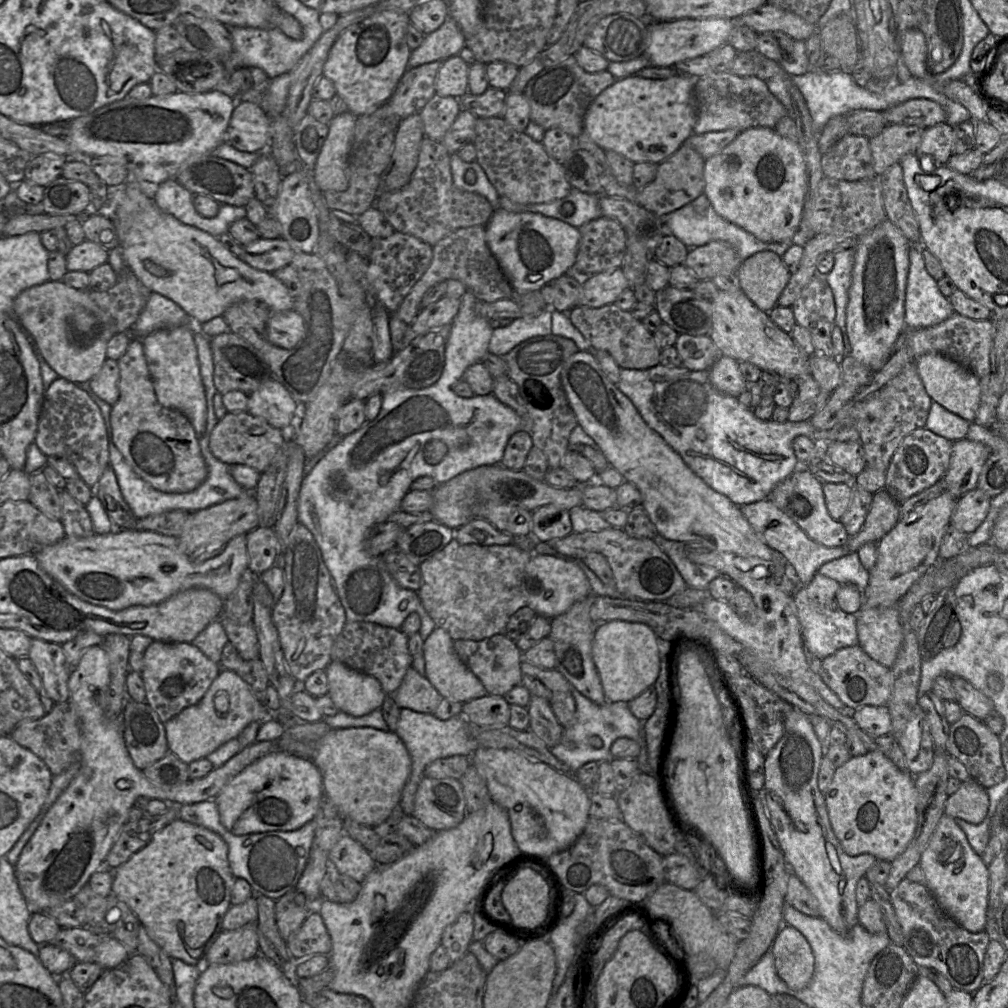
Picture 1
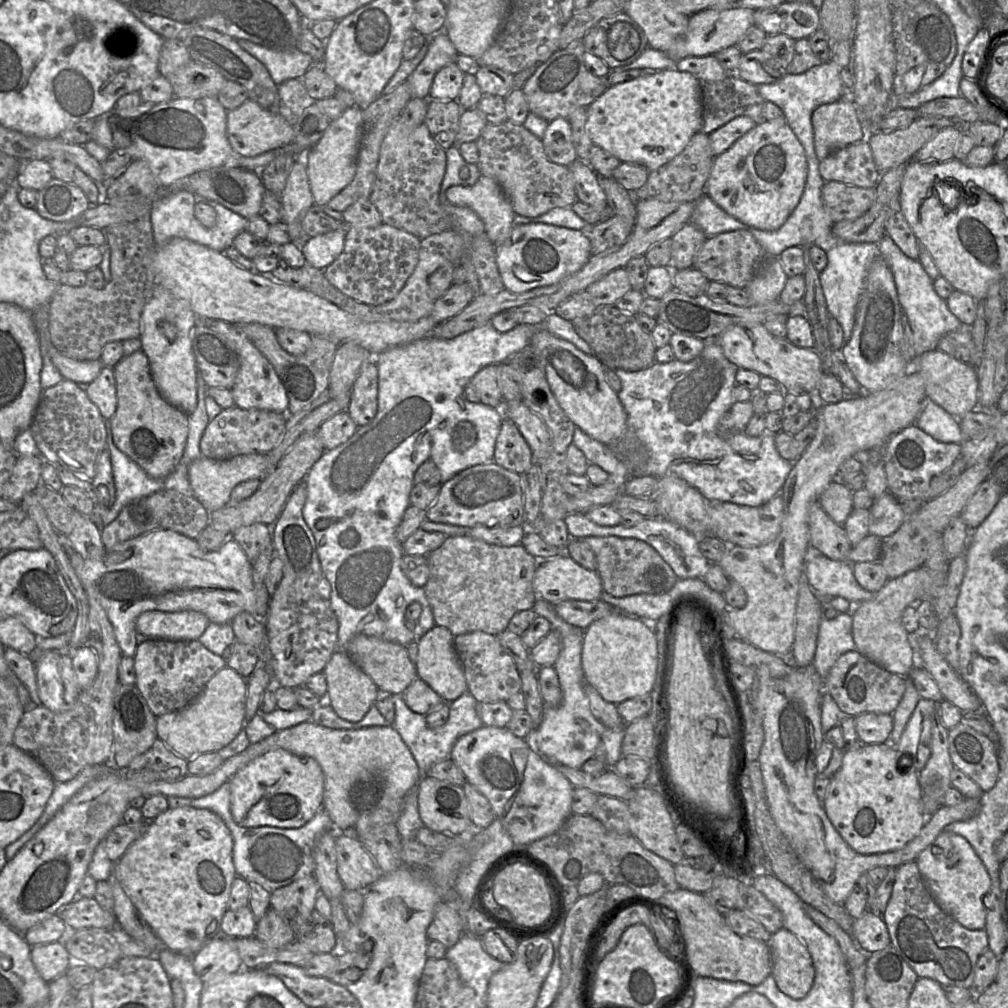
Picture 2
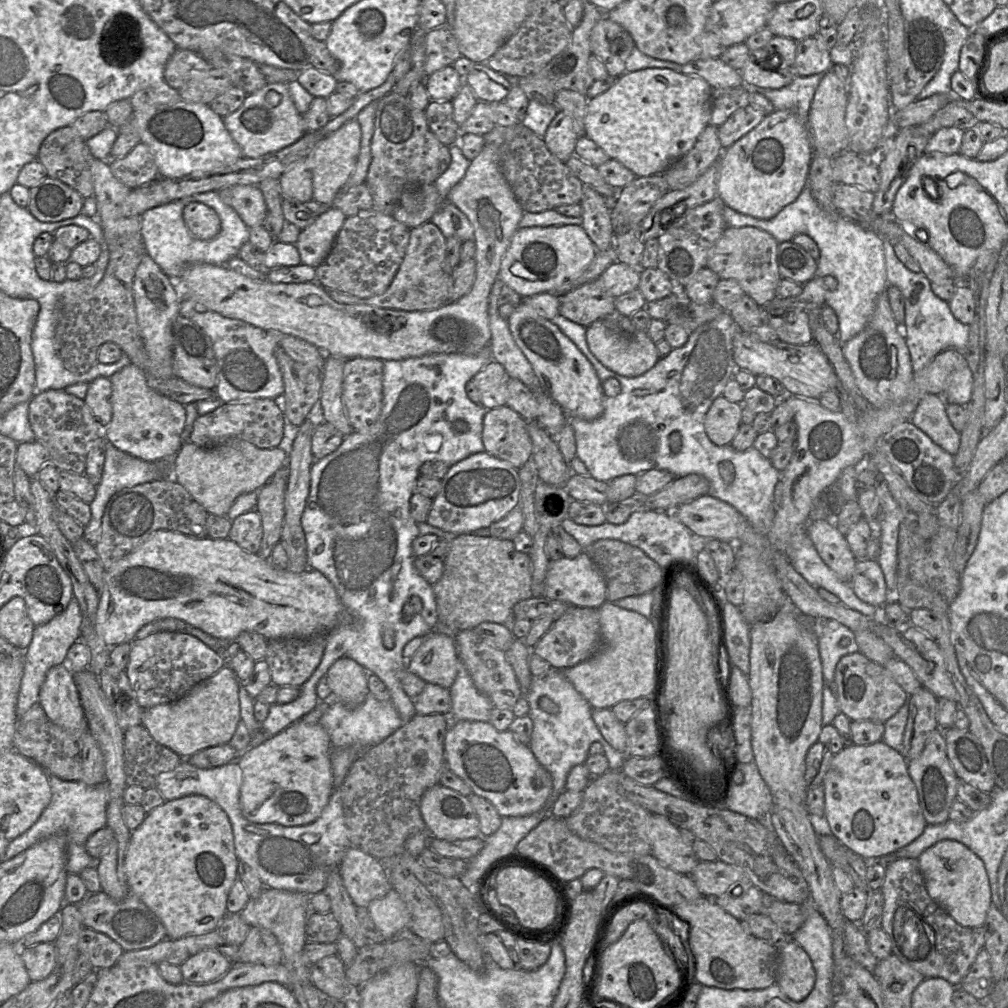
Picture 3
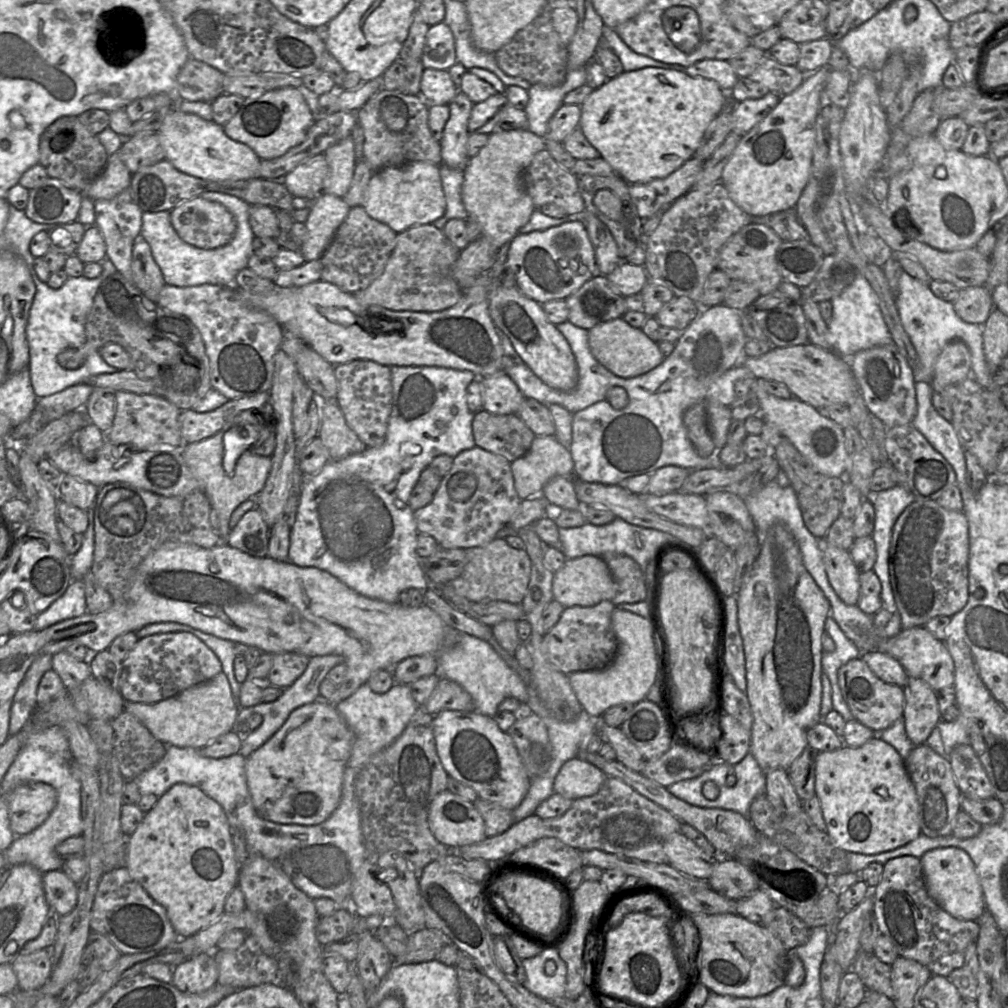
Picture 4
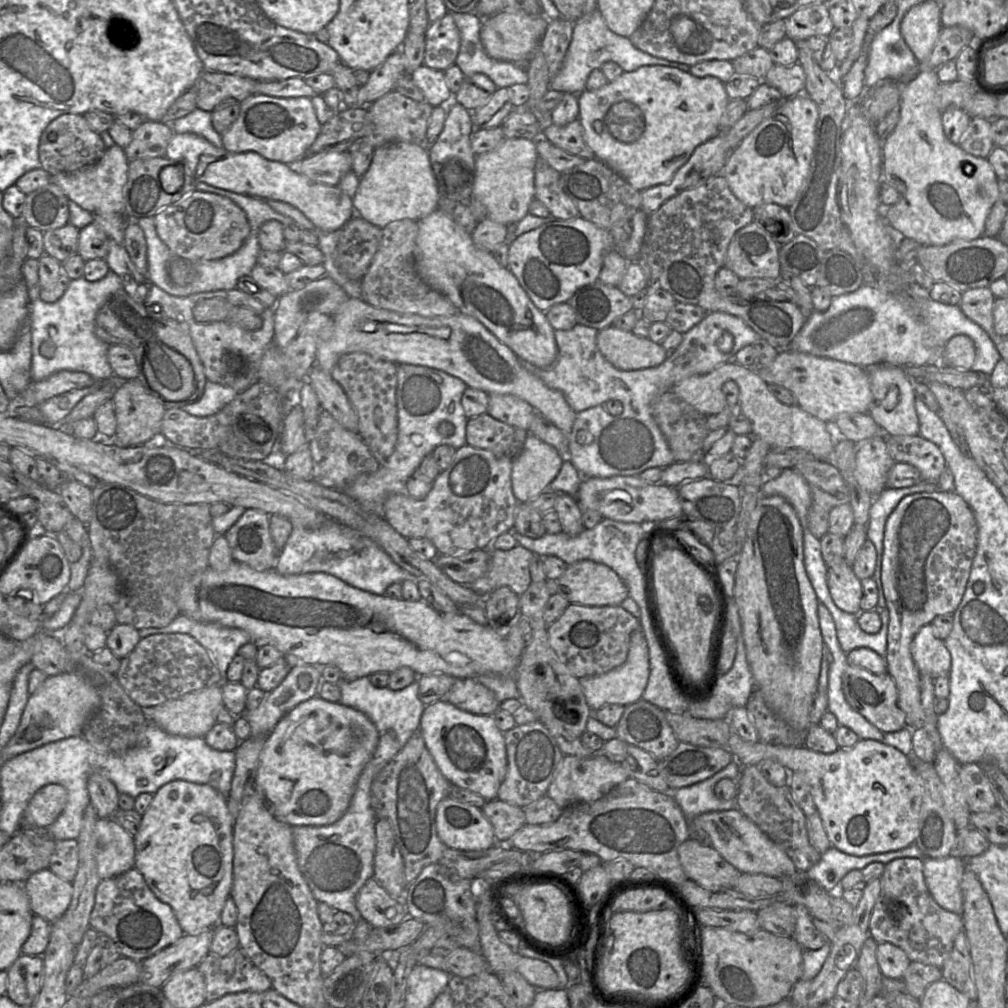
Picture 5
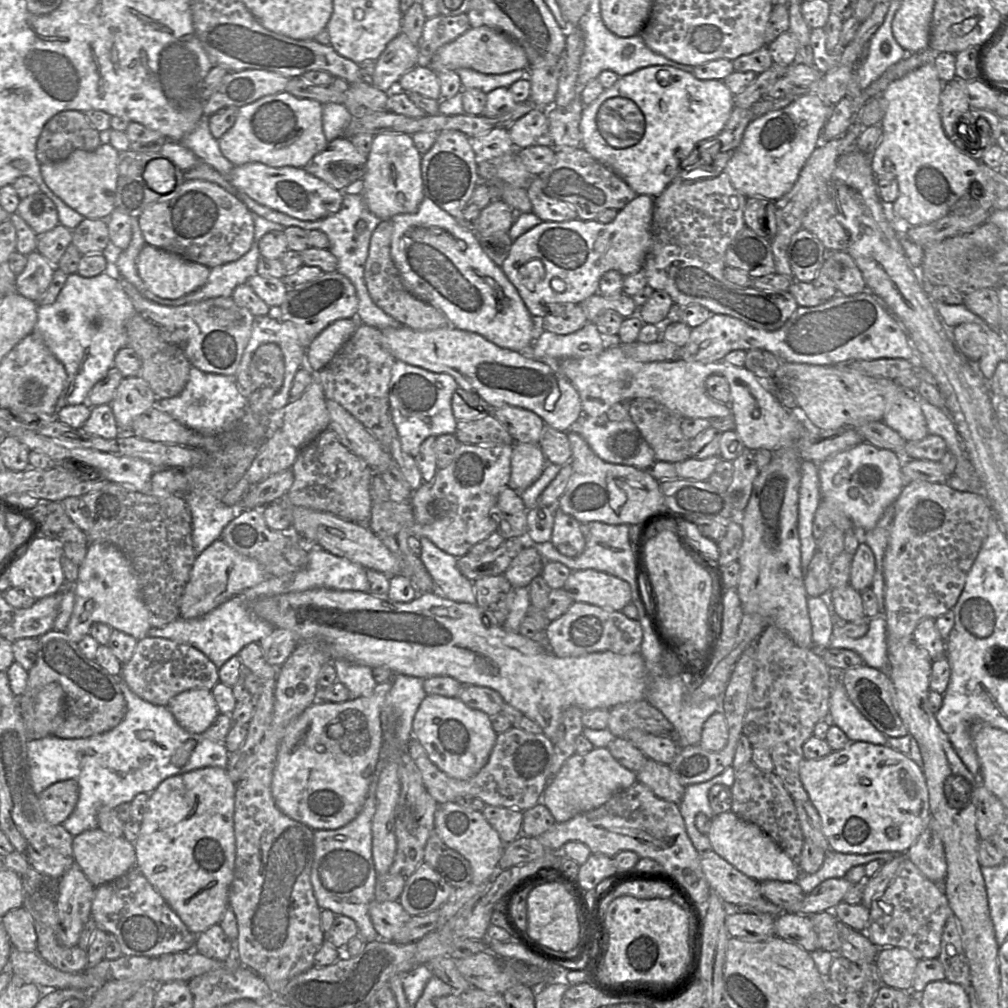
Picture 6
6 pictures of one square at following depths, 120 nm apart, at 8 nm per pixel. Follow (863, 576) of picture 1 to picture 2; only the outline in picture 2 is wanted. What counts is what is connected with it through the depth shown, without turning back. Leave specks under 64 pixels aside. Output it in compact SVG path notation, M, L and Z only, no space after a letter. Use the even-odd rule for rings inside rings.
M813 548L804 563L804 578L820 596L841 596L854 606L871 600L876 594L860 586L850 561L830 559Z

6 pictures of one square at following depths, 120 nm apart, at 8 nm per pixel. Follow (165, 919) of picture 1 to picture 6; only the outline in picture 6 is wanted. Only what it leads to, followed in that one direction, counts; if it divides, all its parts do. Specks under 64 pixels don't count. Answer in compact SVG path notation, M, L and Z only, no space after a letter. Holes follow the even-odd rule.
M205 767L164 779L149 794L147 808L134 843L135 866L194 935L219 924L228 907L235 867L233 829L235 787L226 768Z

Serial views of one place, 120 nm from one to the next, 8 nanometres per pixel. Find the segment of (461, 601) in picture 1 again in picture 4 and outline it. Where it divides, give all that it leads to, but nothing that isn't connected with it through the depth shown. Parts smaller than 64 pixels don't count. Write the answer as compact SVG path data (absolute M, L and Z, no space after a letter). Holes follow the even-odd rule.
M503 537L488 544L466 550L467 562L463 572L448 582L456 594L473 602L500 600L521 604L530 580L531 560L525 549L511 547Z

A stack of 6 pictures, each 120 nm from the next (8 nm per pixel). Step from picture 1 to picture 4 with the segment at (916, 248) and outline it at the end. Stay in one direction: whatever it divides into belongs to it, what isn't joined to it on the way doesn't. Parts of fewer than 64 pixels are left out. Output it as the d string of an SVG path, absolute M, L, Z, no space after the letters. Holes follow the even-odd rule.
M903 271L899 280L899 293L895 298L896 305L899 311L900 319L903 327L908 335L911 335L911 340L918 358L919 363L917 368L914 369L914 379L916 382L928 382L931 383L934 374L934 368L938 356L947 344L955 340L963 341L970 350L972 361L972 373L971 376L976 382L984 389L993 389L992 374L986 362L983 345L983 329L981 325L967 323L963 321L955 312L954 305L951 302L944 301L938 298L930 289L929 283L922 282L906 271Z

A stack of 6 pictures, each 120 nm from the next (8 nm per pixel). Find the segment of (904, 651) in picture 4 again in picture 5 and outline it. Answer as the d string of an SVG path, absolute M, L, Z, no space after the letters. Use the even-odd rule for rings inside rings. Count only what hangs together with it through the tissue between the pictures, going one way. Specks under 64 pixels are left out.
M932 626L921 627L911 643L911 654L921 675L936 678L949 674L951 655Z

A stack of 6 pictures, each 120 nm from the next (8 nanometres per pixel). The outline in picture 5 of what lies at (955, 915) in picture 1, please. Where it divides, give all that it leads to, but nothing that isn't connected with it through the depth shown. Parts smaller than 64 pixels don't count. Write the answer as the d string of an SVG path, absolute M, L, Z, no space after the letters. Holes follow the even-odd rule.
M951 854L944 858L923 858L923 875L936 903L958 915L963 913L961 881L967 860Z

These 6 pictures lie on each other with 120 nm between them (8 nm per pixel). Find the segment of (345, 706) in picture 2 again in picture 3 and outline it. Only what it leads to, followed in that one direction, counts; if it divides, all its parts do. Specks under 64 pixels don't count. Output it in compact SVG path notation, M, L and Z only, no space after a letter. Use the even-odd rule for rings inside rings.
M351 658L336 660L327 672L335 701L350 708L361 705L370 693L368 675L367 670Z

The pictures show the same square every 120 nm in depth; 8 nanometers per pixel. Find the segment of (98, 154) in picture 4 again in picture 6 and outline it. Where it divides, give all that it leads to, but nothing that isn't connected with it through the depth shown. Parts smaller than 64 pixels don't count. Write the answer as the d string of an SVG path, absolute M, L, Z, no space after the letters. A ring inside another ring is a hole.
M65 110L44 125L36 145L40 164L65 160L73 151L94 151L101 145L99 132L90 124L85 113Z

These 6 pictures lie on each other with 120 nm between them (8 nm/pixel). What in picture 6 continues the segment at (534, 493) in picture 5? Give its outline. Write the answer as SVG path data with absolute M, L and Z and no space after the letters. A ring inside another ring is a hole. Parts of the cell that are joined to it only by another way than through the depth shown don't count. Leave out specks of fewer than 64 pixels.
M515 443L508 486L521 493L537 481L547 461L539 444Z

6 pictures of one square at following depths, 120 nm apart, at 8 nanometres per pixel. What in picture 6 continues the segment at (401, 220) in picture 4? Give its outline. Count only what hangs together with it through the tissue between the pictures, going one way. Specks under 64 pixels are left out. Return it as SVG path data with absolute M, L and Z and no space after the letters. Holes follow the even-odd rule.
M379 134L374 136L362 177L363 200L371 213L382 221L398 214L417 212L425 197L421 173L422 155L409 134Z

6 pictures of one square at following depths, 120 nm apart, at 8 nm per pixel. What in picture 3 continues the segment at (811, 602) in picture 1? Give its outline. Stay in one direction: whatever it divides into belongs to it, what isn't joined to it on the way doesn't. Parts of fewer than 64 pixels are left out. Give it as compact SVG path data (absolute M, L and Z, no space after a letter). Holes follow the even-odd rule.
M834 619L821 621L818 630L818 649L823 679L834 694L837 663L843 656L859 650L854 632Z

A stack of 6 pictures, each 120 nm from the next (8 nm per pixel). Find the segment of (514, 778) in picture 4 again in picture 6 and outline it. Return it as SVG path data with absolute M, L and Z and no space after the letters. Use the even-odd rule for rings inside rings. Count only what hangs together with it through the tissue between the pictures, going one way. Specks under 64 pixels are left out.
M426 695L421 702L412 723L413 737L425 749L429 759L448 776L466 780L475 776L488 762L496 743L490 716L485 712L473 709L464 704L458 697Z

